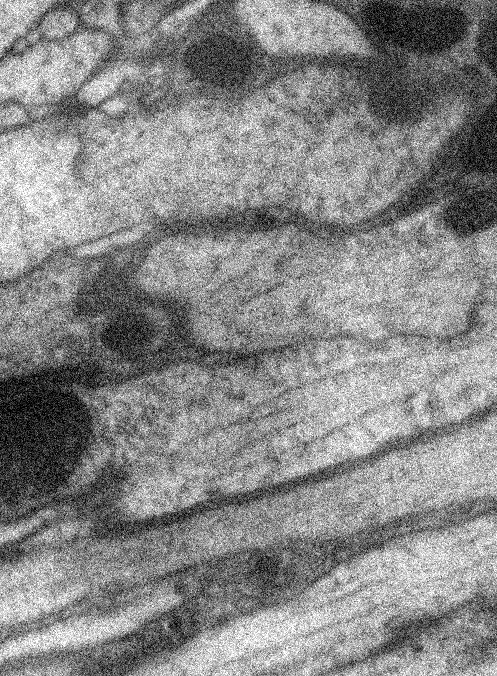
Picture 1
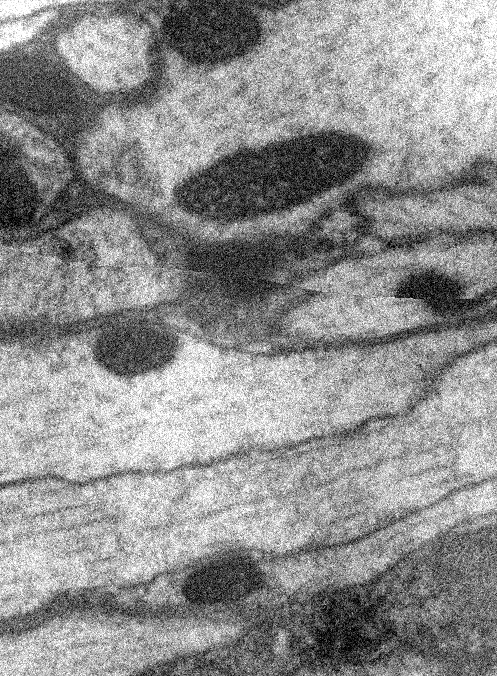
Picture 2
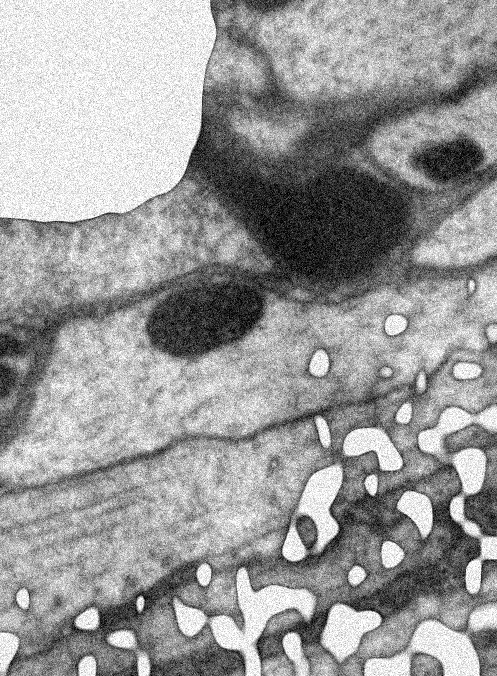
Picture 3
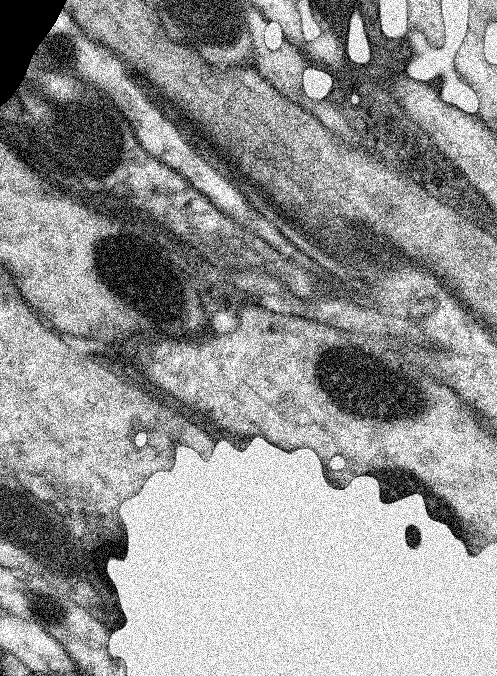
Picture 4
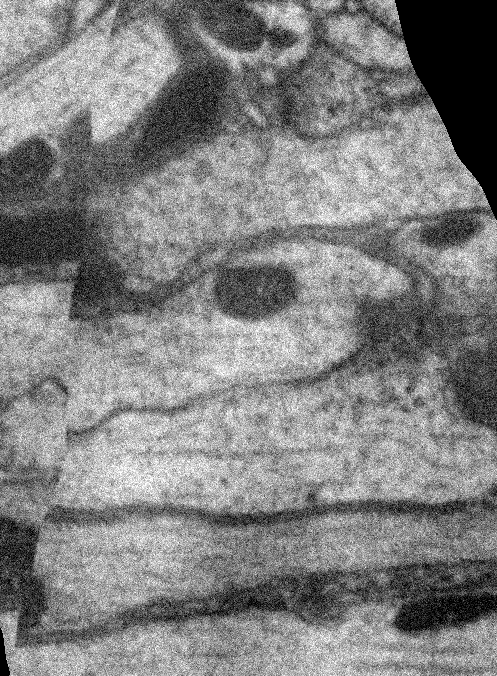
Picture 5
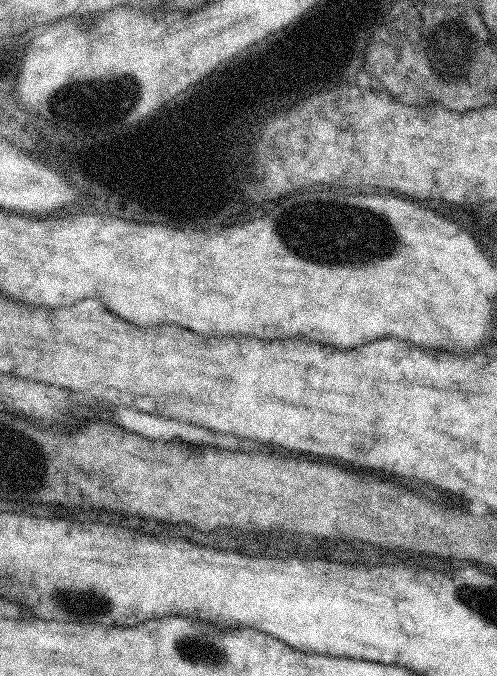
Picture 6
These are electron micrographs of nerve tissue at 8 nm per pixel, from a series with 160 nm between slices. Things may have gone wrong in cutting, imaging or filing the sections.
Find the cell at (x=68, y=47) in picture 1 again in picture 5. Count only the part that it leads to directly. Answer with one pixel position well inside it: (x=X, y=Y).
(x=357, y=37)

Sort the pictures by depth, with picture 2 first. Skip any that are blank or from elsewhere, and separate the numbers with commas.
2, 3, 6, 5, 1, 4

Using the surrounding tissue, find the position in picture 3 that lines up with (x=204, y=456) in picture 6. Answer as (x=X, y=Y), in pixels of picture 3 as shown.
(x=376, y=520)

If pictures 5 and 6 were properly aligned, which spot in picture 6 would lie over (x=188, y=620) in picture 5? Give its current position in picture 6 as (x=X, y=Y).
(x=174, y=536)

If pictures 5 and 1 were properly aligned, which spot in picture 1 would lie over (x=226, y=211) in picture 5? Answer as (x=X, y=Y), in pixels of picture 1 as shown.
(x=211, y=183)

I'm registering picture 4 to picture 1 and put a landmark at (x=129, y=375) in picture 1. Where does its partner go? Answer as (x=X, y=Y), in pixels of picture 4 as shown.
(x=138, y=228)

